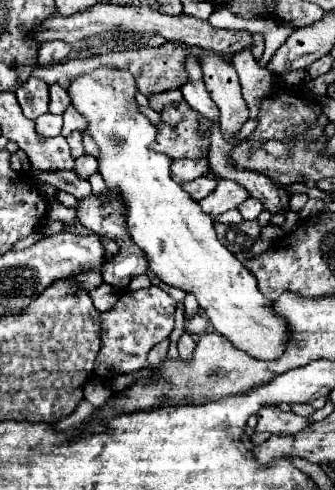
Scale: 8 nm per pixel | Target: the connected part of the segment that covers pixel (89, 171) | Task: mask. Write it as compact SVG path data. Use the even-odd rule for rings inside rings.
M88 154L76 158L76 168L74 168L74 172L76 172L80 178L88 180L94 172L98 172L98 162L96 162L96 158L94 158L94 156L88 156Z

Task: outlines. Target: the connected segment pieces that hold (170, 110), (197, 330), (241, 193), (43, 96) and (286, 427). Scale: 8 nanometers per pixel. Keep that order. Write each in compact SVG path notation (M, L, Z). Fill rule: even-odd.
M186 102L168 106L162 112L162 126L152 150L162 152L174 160L178 158L202 158L208 150L208 140L202 132L210 122L202 120Z
M194 316L190 322L186 322L186 332L190 334L204 334L208 326L208 320L204 316Z
M218 180L218 186L212 194L202 198L198 204L208 216L218 216L230 208L238 208L250 194L232 180Z
M30 78L22 84L22 88L16 90L16 98L24 116L30 120L36 120L40 114L48 112L48 84L38 78Z
M266 406L258 412L258 432L272 434L296 434L310 426L312 420L296 416L294 412L282 412L276 406Z

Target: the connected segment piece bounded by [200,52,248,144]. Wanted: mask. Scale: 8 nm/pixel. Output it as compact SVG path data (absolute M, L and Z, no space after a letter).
M206 52L200 62L206 90L220 108L220 128L226 134L226 140L236 144L234 134L248 120L248 106L240 94L238 74L232 64L220 60L220 56L214 56L214 52Z

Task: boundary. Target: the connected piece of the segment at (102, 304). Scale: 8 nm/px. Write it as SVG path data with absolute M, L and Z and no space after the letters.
M102 284L102 286L98 286L98 288L94 288L92 292L90 292L90 298L92 298L92 302L94 302L94 306L96 306L96 310L110 310L112 306L114 306L114 302L116 302L116 298L118 298L118 294L114 292L114 288L112 286L108 286L108 284Z

